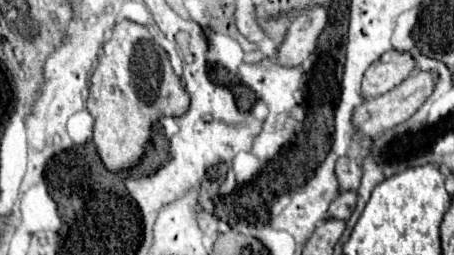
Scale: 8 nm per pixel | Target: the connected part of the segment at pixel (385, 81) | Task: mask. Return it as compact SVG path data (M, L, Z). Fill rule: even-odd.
M391 48L380 57L365 72L365 78L363 78L365 98L375 98L389 92L415 70L415 60L411 52L401 52Z

